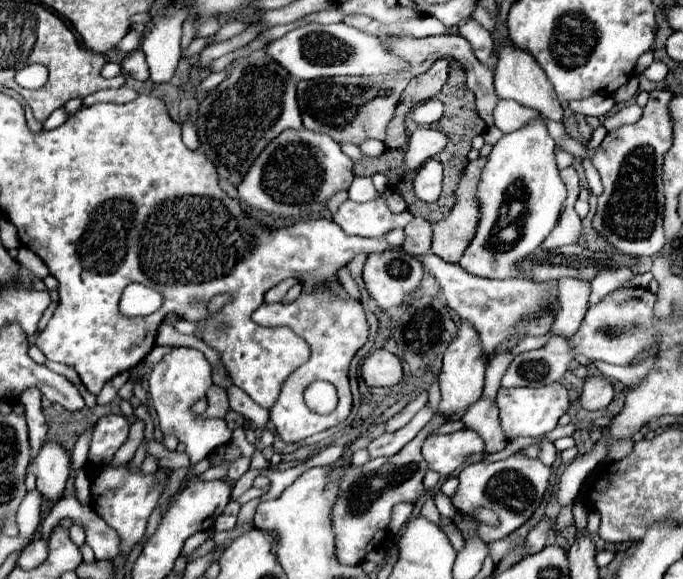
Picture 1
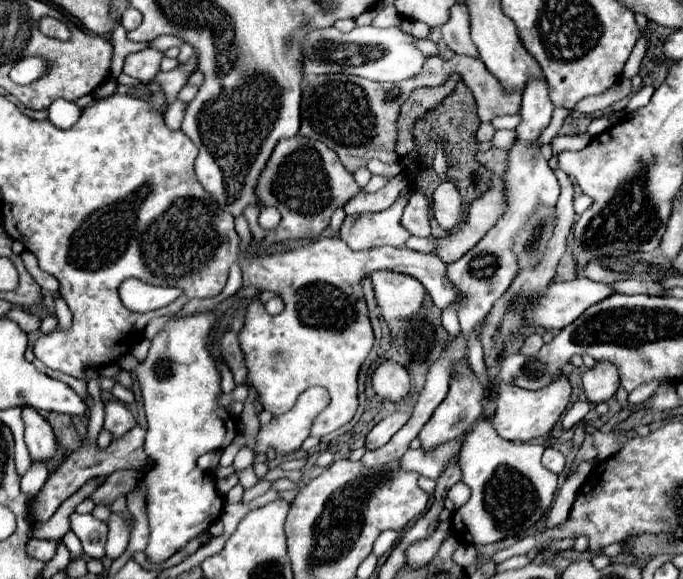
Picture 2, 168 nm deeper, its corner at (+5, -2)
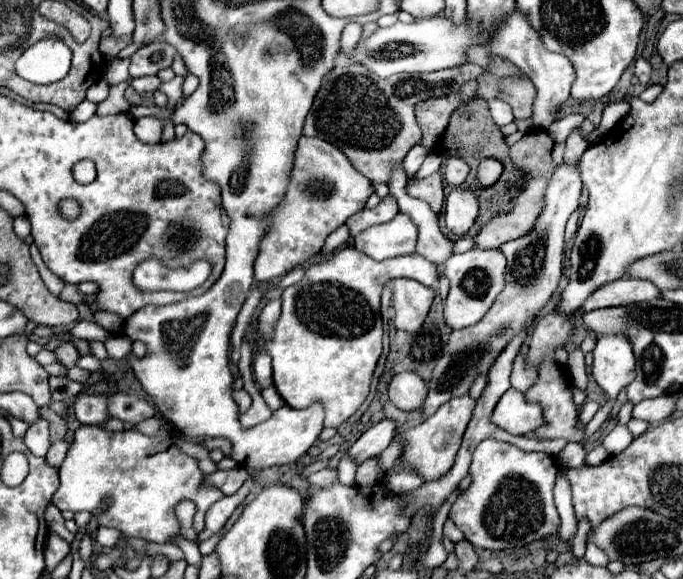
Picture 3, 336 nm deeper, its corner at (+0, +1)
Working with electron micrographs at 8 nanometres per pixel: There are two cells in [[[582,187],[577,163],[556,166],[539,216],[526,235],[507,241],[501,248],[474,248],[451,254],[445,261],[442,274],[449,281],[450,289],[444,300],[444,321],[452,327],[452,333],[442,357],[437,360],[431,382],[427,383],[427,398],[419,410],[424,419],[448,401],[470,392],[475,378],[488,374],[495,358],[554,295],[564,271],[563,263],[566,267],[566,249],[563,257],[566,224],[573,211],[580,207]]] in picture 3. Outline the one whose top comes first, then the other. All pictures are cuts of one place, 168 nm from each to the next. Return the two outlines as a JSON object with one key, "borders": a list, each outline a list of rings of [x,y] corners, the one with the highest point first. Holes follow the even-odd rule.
{"borders":[[[[577,163],[556,166],[544,194],[542,209],[531,230],[526,235],[501,245],[500,252],[507,260],[504,290],[499,293],[481,321],[452,330],[444,346],[444,353],[434,367],[431,382],[427,383],[427,398],[419,410],[424,419],[431,417],[448,401],[470,392],[475,378],[488,374],[495,358],[510,344],[513,337],[518,336],[530,317],[539,315],[540,310],[554,295],[564,271],[564,268],[561,269],[563,263],[566,267],[566,249],[563,257],[566,224],[573,211],[580,207],[582,187]]],[[[500,248],[451,254],[442,266],[442,274],[450,283],[449,295],[444,300],[444,321],[449,327],[462,329],[481,321],[485,313],[494,304],[495,299],[504,290],[507,260]]]]}

